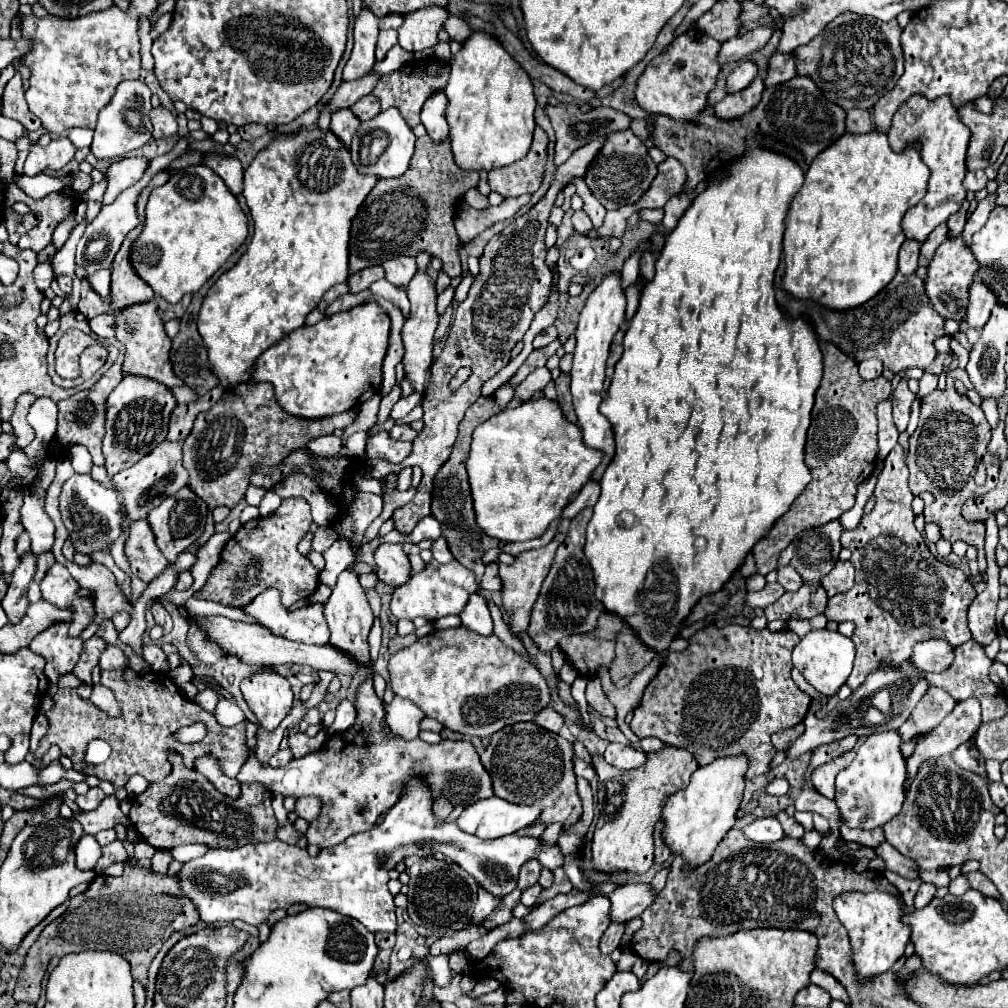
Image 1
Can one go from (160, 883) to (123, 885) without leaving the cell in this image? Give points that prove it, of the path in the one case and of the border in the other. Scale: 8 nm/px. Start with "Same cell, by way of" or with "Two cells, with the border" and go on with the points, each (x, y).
Same cell, by way of (142, 890)

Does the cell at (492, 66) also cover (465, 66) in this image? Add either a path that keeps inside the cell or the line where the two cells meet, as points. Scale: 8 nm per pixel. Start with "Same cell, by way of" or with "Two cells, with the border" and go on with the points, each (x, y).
Same cell, by way of (478, 62)

